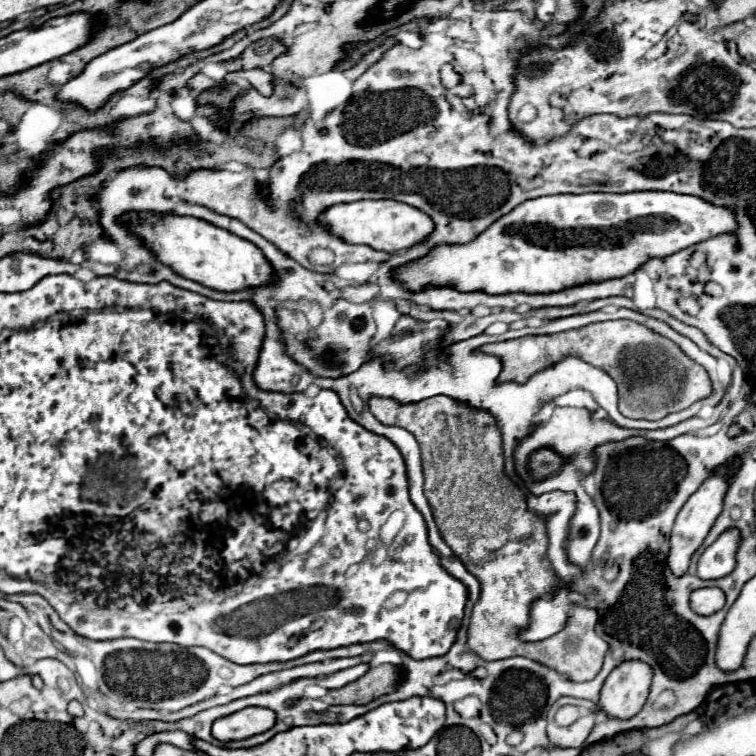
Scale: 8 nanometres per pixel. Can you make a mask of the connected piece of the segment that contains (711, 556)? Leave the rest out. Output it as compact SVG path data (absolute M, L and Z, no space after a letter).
M737 528L725 530L699 558L697 576L703 580L723 578L735 570L735 556L739 550L741 532Z

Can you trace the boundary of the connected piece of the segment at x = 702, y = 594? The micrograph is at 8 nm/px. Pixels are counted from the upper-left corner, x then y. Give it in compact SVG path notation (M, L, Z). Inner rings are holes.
M697 588L691 592L691 608L701 614L709 616L721 610L725 604L725 594L719 588Z

